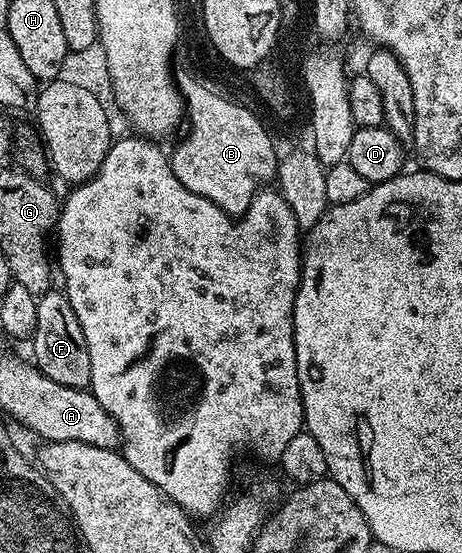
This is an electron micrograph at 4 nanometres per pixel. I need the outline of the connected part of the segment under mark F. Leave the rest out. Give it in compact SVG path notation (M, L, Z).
M51 289L46 294L38 296L36 329L32 346L34 346L32 362L38 370L44 373L44 377L56 381L56 385L68 385L72 389L89 388L92 377L92 361L88 358L88 341L84 341L84 329L80 329L80 321L76 321L76 313L72 313L72 305L61 290Z

